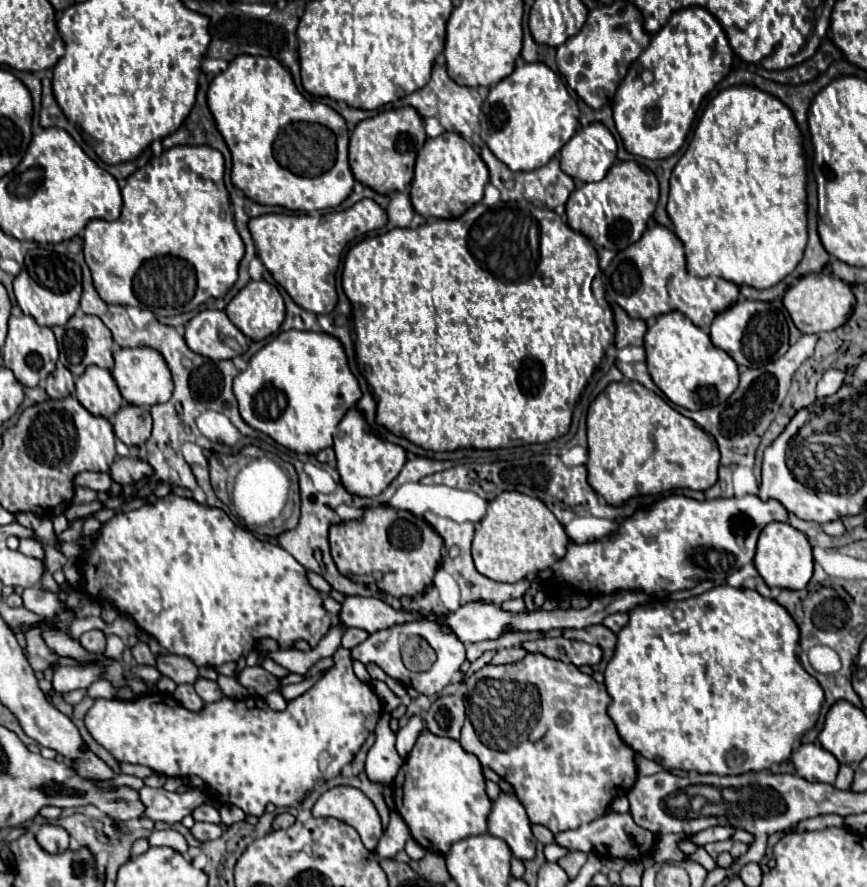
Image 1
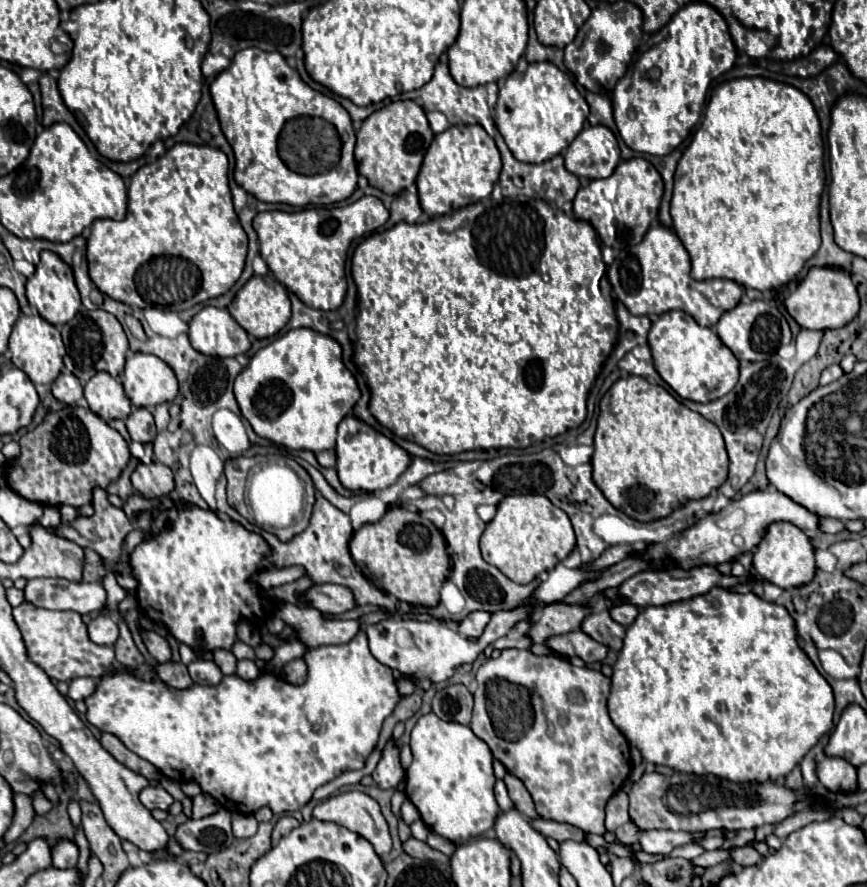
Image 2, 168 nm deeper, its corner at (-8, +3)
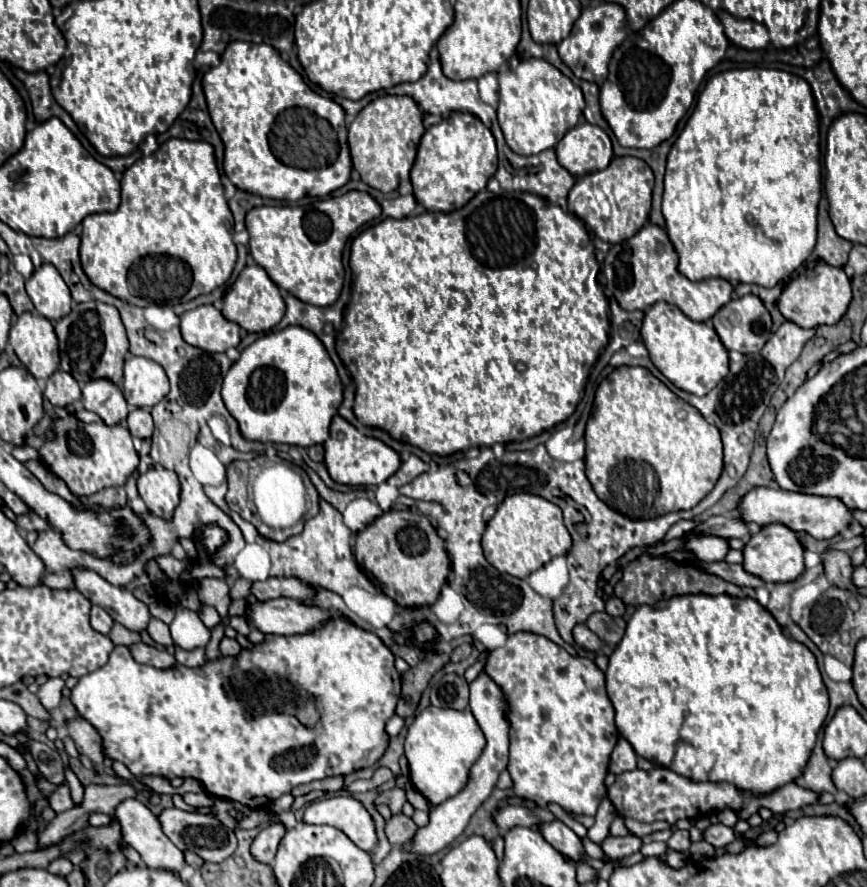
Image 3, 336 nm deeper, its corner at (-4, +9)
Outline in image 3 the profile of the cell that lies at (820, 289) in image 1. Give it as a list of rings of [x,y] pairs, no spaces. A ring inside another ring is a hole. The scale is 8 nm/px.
[[[819,261],[813,269],[809,269],[803,275],[797,275],[787,283],[777,301],[777,307],[783,313],[783,317],[789,319],[791,323],[805,329],[813,329],[819,325],[835,325],[845,315],[849,303],[851,303],[849,277],[843,273],[841,267],[833,267]]]

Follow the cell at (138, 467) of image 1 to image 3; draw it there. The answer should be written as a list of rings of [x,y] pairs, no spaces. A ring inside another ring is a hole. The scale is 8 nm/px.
[[[151,468],[145,475],[139,477],[139,495],[145,501],[147,509],[165,519],[173,519],[173,511],[179,505],[179,479],[173,471],[165,468]]]

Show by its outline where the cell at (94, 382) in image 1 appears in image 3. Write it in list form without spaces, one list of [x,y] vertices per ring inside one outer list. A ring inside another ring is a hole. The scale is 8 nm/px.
[[[107,379],[89,381],[83,387],[81,401],[87,411],[97,413],[103,419],[103,423],[107,423],[107,425],[121,423],[129,413],[127,401],[125,401],[121,389]]]

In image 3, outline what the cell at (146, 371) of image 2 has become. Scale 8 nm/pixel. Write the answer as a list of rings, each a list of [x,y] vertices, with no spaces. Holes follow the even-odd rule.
[[[147,357],[125,359],[123,395],[133,407],[153,407],[169,393],[169,379],[163,367]]]

